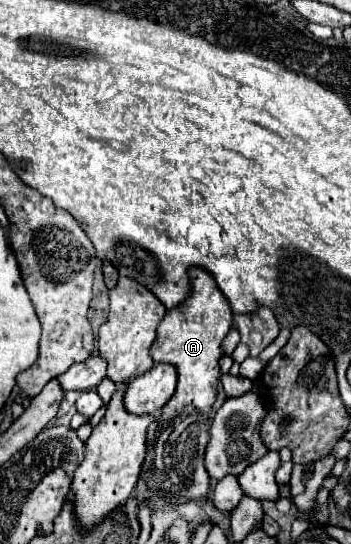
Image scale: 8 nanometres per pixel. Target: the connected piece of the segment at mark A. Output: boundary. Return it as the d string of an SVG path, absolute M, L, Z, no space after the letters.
M199 267L191 269L191 299L177 309L167 311L159 325L159 337L151 349L155 363L169 361L177 365L177 391L163 407L161 415L149 427L147 457L139 475L135 493L139 503L149 501L151 509L163 507L173 497L205 499L209 491L209 475L205 471L205 445L209 441L209 411L215 401L217 377L221 375L219 359L223 357L221 341L233 327L227 297L215 287L215 279Z

